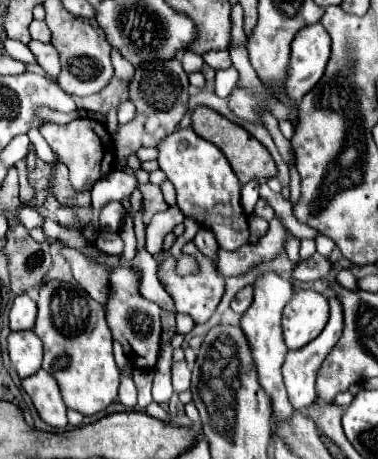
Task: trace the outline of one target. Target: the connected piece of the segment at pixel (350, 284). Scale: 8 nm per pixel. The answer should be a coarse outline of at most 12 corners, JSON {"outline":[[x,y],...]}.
{"outline":[[348,269],[337,273],[337,280],[348,290],[359,290],[357,278]]}

